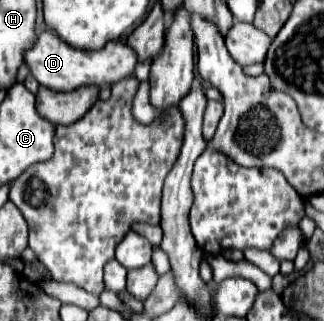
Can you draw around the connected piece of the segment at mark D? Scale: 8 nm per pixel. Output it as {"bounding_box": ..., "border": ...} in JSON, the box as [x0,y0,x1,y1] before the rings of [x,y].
{"bounding_box":[24,31,136,91],"border":[[[44,31],[36,37],[34,45],[26,49],[24,63],[40,85],[56,91],[72,91],[80,85],[112,85],[128,77],[136,67],[136,55],[132,55],[132,49],[120,41],[110,41],[98,51],[84,51],[64,43],[56,33]]]}

